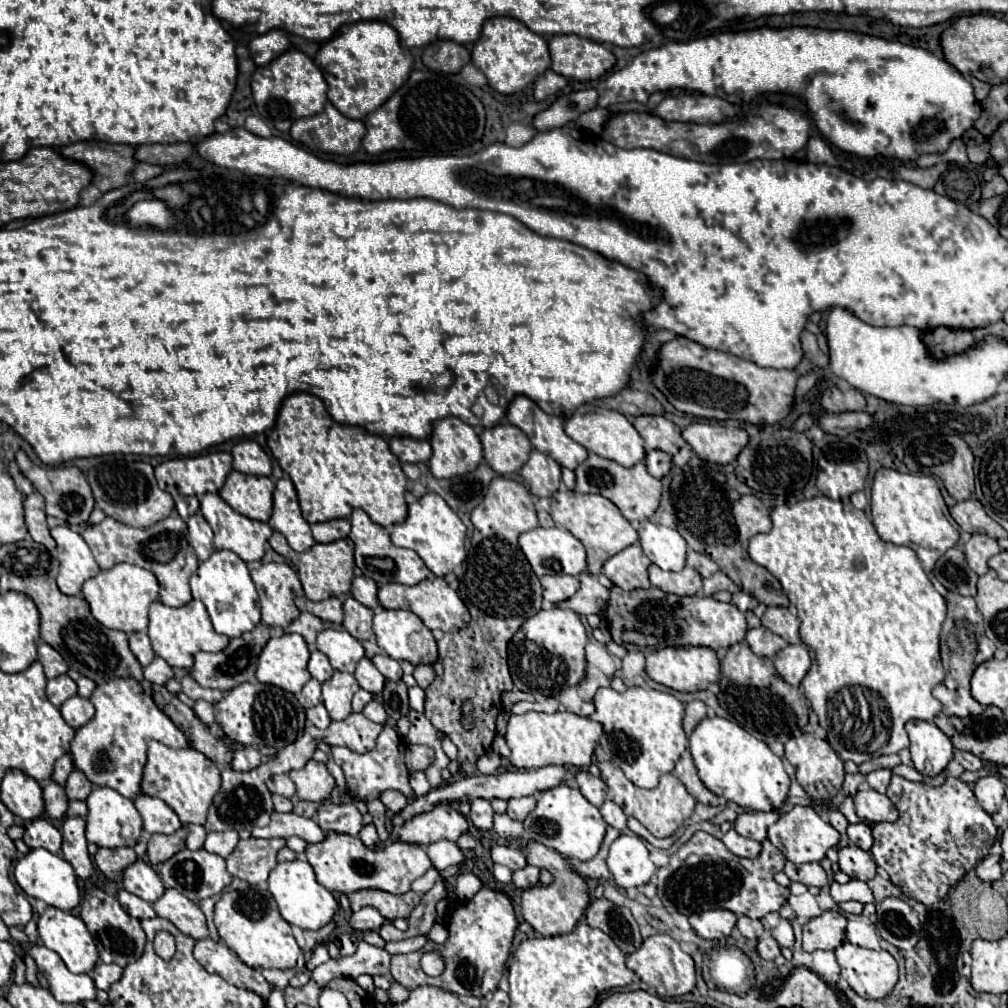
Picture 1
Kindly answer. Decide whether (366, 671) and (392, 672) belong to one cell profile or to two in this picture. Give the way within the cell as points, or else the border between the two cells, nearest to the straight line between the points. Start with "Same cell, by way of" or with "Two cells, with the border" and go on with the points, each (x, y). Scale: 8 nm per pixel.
Two cells, with the border (372, 660), (373, 665), (377, 667), (377, 669), (381, 672), (381, 675), (385, 677), (386, 681)

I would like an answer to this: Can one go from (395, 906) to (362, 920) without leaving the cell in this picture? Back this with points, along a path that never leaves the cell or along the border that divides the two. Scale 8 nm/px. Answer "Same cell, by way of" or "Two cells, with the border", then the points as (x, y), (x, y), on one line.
Two cells, with the border (351, 912), (357, 912), (359, 911), (359, 909), (362, 909), (363, 907), (371, 906), (377, 909), (377, 911), (381, 913), (381, 915), (387, 921)

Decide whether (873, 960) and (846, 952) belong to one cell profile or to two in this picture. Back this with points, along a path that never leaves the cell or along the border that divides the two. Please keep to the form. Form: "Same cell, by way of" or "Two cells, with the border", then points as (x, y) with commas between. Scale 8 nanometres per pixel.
Same cell, by way of (849, 962)

